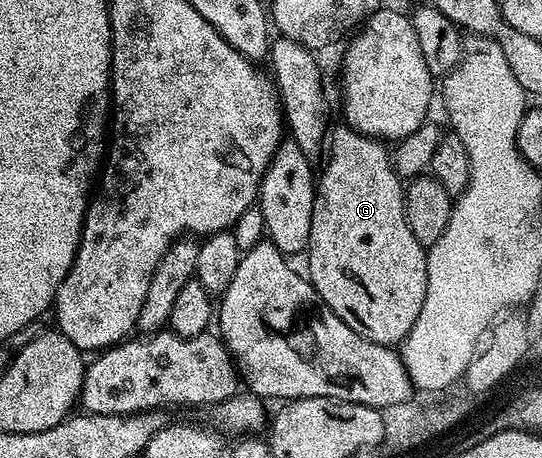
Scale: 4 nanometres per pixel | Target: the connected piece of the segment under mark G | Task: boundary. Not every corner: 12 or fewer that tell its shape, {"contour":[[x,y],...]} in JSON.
{"contour":[[330,132],[305,274],[399,345],[427,253],[388,144]]}

